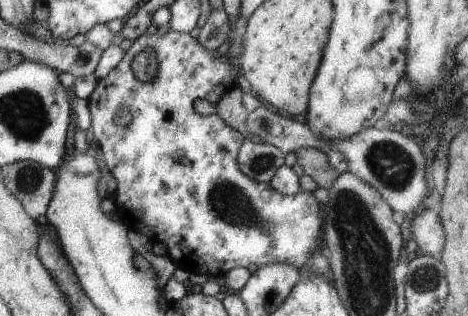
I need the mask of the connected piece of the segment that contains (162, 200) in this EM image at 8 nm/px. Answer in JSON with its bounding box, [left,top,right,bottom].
[87,25,324,278]

